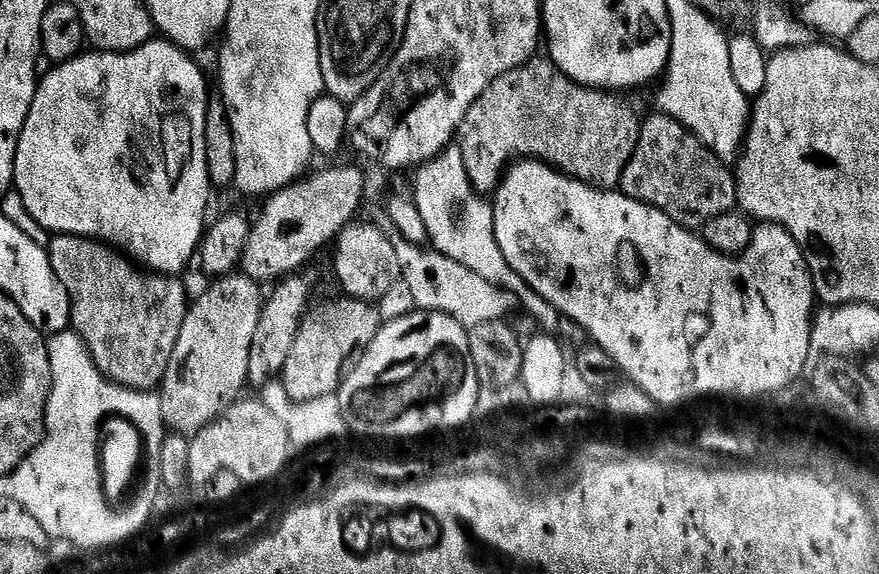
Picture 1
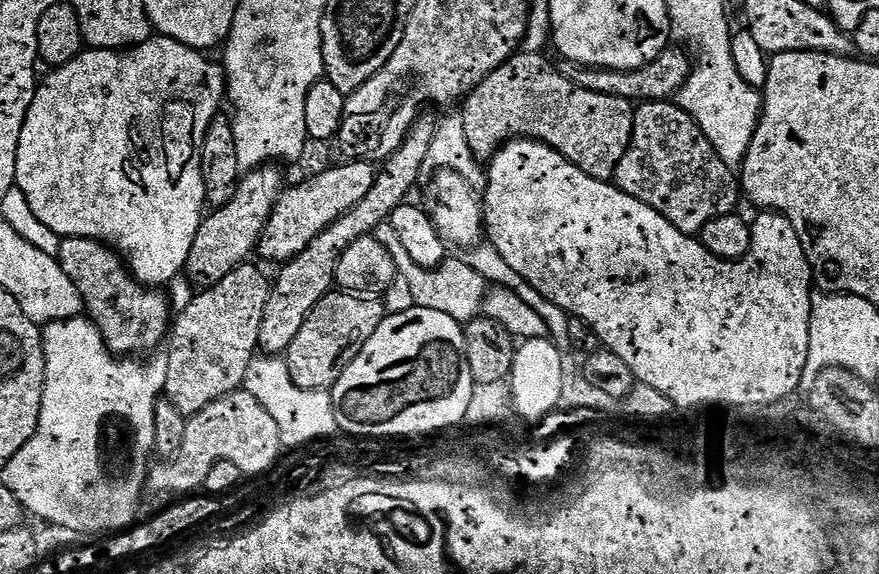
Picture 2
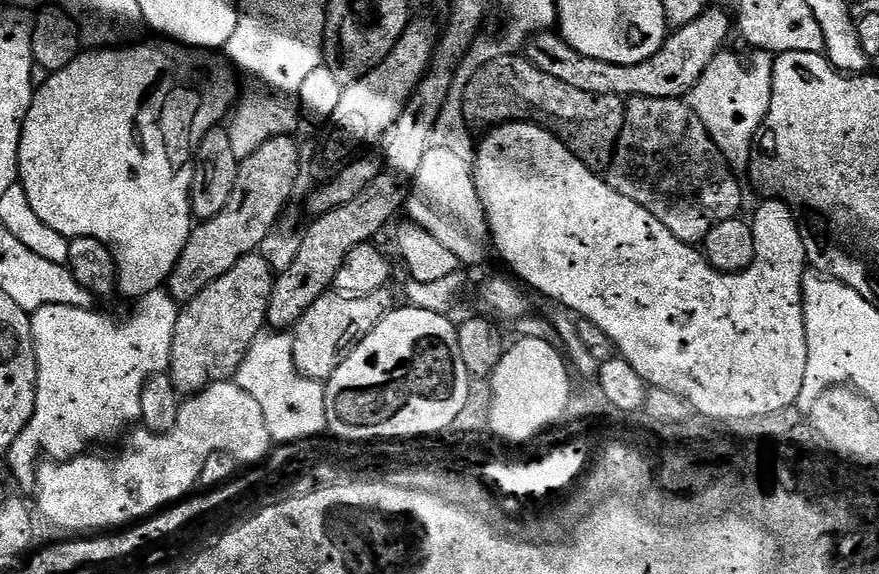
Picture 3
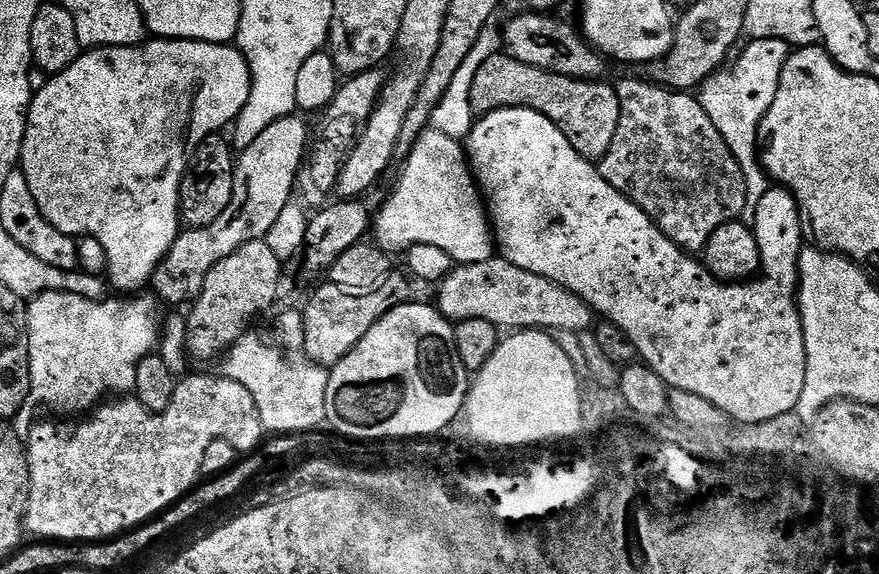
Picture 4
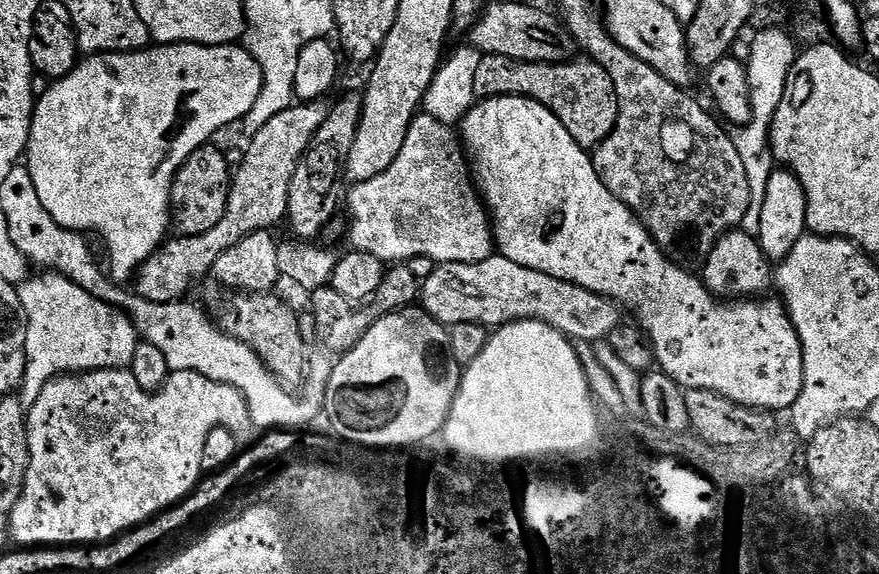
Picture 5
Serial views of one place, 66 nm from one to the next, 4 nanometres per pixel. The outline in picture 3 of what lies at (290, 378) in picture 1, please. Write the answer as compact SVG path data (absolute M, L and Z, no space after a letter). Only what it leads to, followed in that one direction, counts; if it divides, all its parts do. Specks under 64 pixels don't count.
M387 287L374 290L374 294L348 296L345 292L330 290L319 296L314 306L310 306L306 314L302 314L294 329L294 366L301 376L327 382L334 370L338 370L338 366L342 366L342 362L346 362L350 353L363 342L366 334L370 334L370 330L378 326L380 319L397 307L398 300L392 297L392 291L391 287Z

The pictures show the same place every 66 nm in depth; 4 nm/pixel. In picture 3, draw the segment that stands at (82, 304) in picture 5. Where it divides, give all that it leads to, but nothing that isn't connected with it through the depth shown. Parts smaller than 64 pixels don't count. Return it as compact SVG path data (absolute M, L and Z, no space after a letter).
M164 288L146 294L133 308L136 309L132 316L125 320L115 320L92 308L75 308L72 305L42 306L31 313L32 337L36 343L36 405L26 430L6 457L6 463L12 467L22 487L35 489L40 452L45 452L48 455L45 457L56 462L70 460L87 453L88 444L102 439L107 432L116 432L123 424L135 425L141 419L144 384L171 365L174 326L180 317L180 308L171 292Z

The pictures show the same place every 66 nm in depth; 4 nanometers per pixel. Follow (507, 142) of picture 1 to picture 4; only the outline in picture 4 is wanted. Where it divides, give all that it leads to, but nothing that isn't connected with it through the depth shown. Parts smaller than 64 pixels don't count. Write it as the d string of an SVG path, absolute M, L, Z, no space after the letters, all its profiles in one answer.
M497 54L486 58L474 74L474 86L470 89L470 106L473 113L483 114L493 112L499 108L529 108L538 110L538 114L546 114L550 122L554 122L570 138L574 150L582 154L582 158L598 162L610 150L610 142L614 142L614 130L618 130L618 118L620 117L620 99L615 87L603 79L599 80L575 80L566 78L562 74L554 74L550 70L538 70L538 66L526 66L526 62L518 62L507 54Z

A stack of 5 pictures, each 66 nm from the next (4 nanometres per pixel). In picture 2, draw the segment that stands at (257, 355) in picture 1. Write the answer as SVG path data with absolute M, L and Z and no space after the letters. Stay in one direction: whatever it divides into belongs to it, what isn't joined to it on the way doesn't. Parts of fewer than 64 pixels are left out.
M427 115L417 116L400 149L379 165L376 184L370 194L366 194L366 198L362 198L362 202L358 202L358 206L354 206L342 218L326 226L326 230L322 230L322 234L318 234L318 238L314 238L306 246L306 250L302 250L302 254L287 261L281 267L284 269L277 274L276 280L274 276L266 310L262 313L262 330L258 330L261 353L274 357L287 353L290 342L294 342L298 330L302 330L302 322L306 322L310 310L314 310L314 306L325 294L333 291L338 262L345 250L354 242L358 242L358 238L373 235L375 228L380 223L389 221L394 210L409 199L412 187L419 182L420 176L422 177L426 154L430 150L432 139L436 137L437 117Z

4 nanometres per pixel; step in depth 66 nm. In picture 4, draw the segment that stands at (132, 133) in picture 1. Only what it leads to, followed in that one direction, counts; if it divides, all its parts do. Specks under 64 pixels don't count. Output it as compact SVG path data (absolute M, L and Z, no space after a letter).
M152 38L142 44L136 44L132 48L93 48L91 50L81 51L78 59L74 61L70 66L66 66L66 70L49 75L48 80L44 85L35 89L32 97L32 104L28 108L28 125L26 126L26 134L24 135L24 145L20 151L19 167L22 169L26 182L29 184L30 193L32 193L34 200L37 202L37 208L44 216L46 222L51 224L61 231L62 234L71 236L73 238L79 238L82 236L93 236L98 238L98 242L102 242L102 250L106 250L106 258L108 259L108 267L106 269L107 279L110 281L111 287L117 288L117 293L120 294L140 294L145 291L151 285L152 276L158 270L158 266L178 237L180 237L182 231L182 221L180 218L180 183L186 173L188 173L188 166L192 162L192 157L196 155L196 148L201 144L207 136L219 133L220 128L224 128L233 123L236 117L239 116L240 111L246 106L246 102L250 98L250 90L252 89L252 71L250 66L246 62L246 58L240 52L239 47L233 46L231 43L227 44L211 44L205 40L166 40L163 38Z

